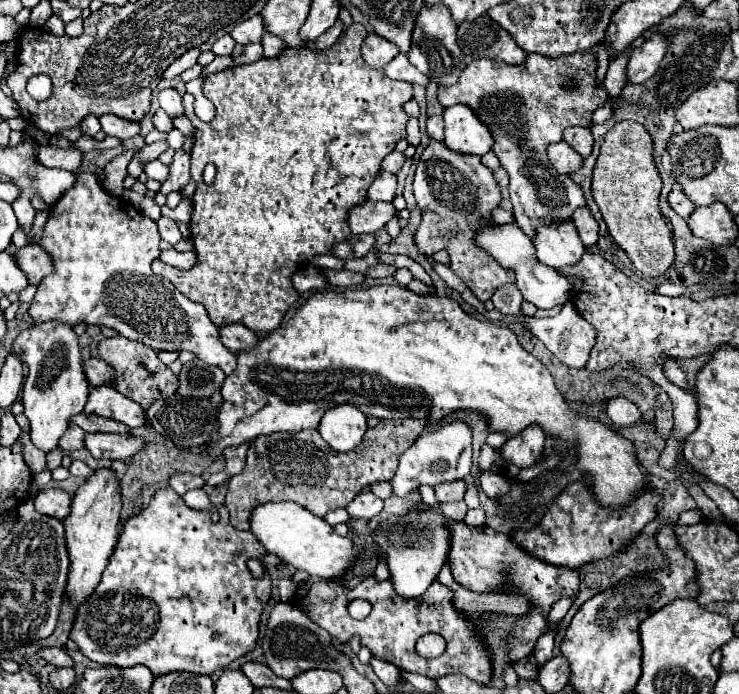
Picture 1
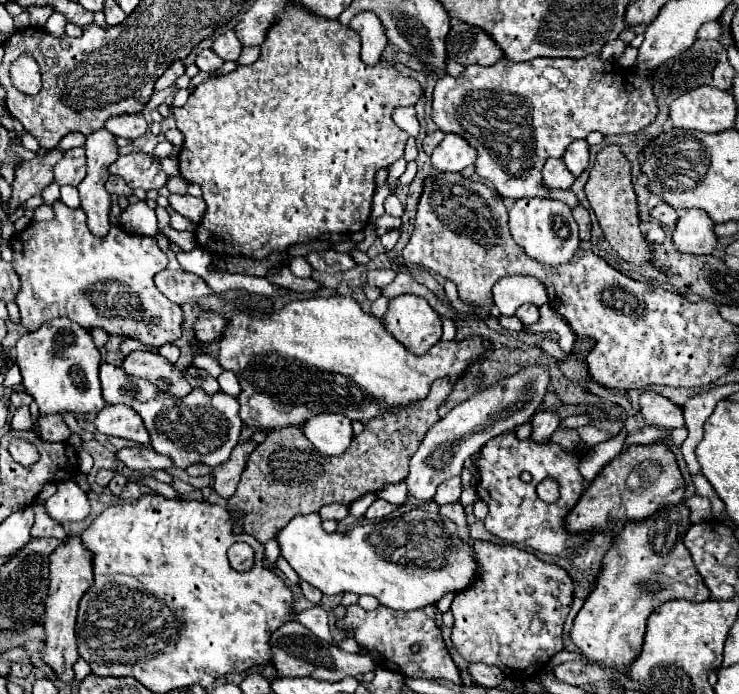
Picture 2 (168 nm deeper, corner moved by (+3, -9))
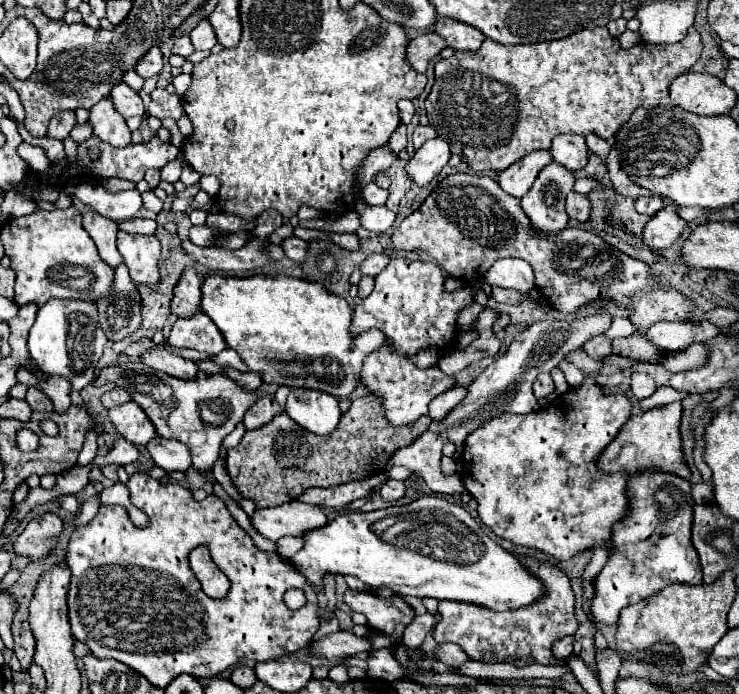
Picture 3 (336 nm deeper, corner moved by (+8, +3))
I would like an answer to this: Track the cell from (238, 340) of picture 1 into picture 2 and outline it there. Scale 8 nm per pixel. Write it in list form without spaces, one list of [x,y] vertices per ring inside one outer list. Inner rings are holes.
[[[199,312],[195,324],[193,324],[193,334],[201,344],[211,344],[221,338],[225,318],[217,312]]]

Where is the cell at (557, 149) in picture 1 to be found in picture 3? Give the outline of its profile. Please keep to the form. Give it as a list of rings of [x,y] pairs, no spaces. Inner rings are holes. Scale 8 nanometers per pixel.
[[[550,150],[530,152],[528,156],[524,156],[524,160],[518,160],[516,164],[512,164],[504,172],[500,172],[498,174],[498,184],[502,186],[502,190],[506,194],[520,198],[534,184],[534,180],[540,174],[540,170],[544,166],[552,164],[552,162],[554,162],[554,158],[552,158]]]

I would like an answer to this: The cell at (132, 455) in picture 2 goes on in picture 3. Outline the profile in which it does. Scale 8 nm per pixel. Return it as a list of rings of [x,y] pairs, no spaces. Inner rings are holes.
[[[156,436],[146,444],[146,450],[152,456],[152,460],[156,462],[156,466],[164,470],[186,472],[186,468],[190,466],[188,448],[176,440],[166,440],[166,438]]]

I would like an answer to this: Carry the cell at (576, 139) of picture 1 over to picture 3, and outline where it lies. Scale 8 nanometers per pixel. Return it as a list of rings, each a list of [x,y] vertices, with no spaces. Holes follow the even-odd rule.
[[[560,134],[552,140],[550,148],[556,162],[566,166],[568,170],[576,172],[586,166],[588,162],[588,148],[584,142],[584,136],[580,134]]]

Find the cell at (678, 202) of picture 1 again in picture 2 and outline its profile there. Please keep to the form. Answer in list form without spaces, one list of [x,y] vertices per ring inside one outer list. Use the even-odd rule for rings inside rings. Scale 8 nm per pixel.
[[[661,202],[659,206],[655,206],[653,210],[651,210],[651,216],[657,220],[657,222],[661,222],[663,226],[667,226],[667,228],[673,228],[675,226],[675,222],[677,222],[677,210],[675,208],[671,208],[669,204],[665,204],[665,202]]]

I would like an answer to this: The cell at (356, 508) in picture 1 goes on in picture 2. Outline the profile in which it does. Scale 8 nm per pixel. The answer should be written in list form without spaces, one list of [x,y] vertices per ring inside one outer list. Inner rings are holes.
[[[377,498],[371,506],[369,506],[369,510],[367,510],[367,514],[365,514],[365,518],[383,518],[383,516],[387,516],[387,514],[391,514],[393,510],[397,510],[399,506],[395,506],[395,504],[389,504],[389,502],[385,502],[385,500],[381,500],[381,498]]]

